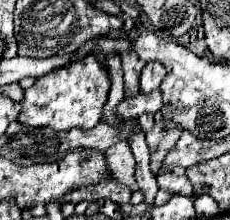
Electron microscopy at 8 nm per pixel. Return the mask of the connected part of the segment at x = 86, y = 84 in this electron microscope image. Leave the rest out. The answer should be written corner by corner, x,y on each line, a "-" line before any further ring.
89,54
79,62
73,62
65,68
47,74
45,78
35,80
35,84
29,90
25,90
19,122
25,126
49,126
57,132
71,128
89,130
103,116
103,106
107,102
109,88
109,70
97,60
95,54

